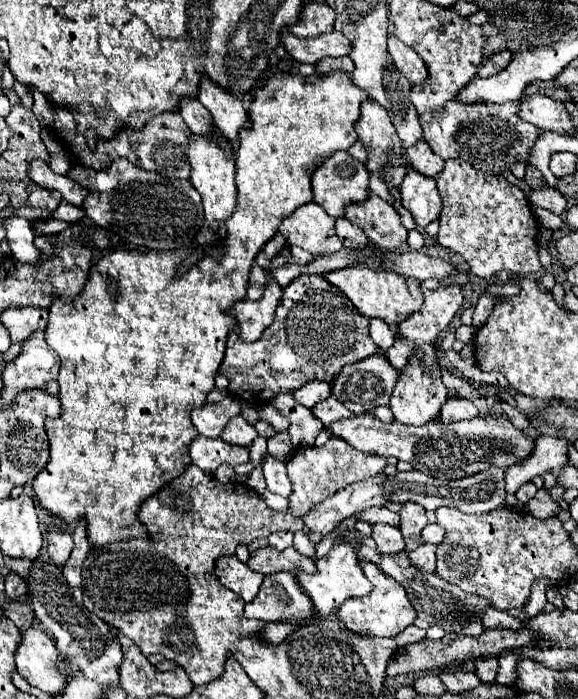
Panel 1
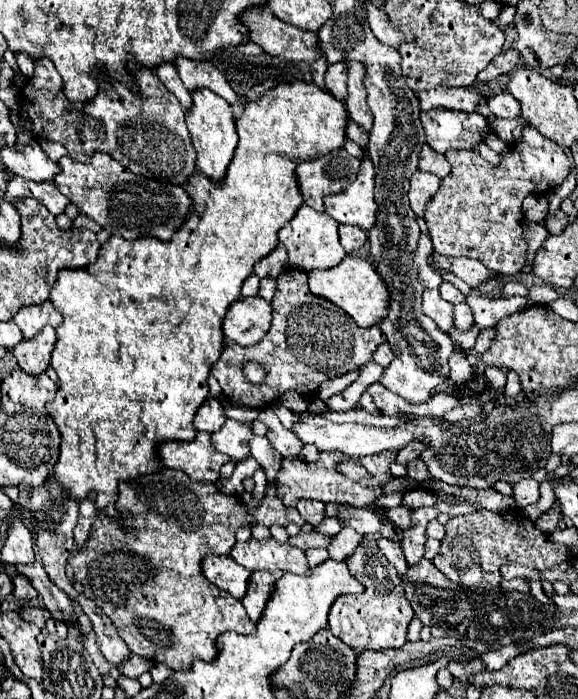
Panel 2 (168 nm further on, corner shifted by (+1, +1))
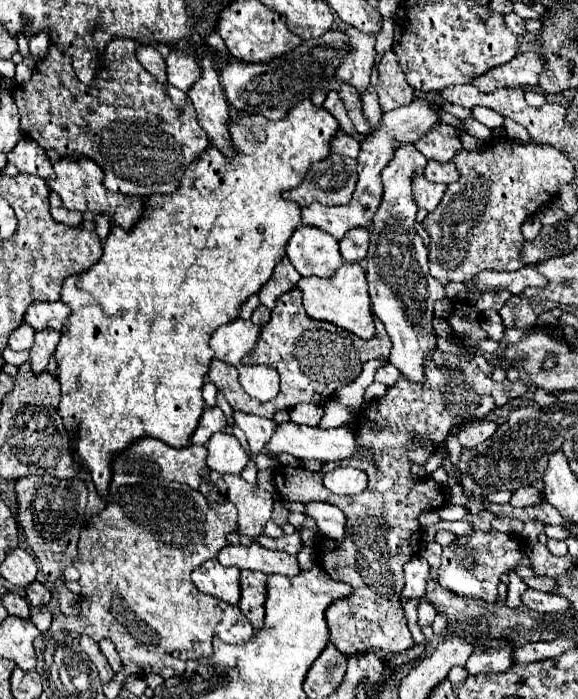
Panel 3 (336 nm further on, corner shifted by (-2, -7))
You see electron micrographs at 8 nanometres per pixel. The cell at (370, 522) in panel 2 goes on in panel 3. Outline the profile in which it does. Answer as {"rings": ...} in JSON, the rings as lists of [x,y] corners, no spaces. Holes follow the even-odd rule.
{"rings":[[[308,502],[306,504],[306,514],[312,516],[318,524],[318,530],[332,538],[332,540],[342,540],[346,532],[346,516],[340,512],[336,506],[328,506],[324,502]]]}

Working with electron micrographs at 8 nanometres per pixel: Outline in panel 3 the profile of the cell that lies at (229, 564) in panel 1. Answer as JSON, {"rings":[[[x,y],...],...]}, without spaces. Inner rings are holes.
{"rings":[[[208,560],[192,572],[192,582],[204,594],[216,596],[232,606],[240,602],[240,570],[222,566],[218,560]]]}

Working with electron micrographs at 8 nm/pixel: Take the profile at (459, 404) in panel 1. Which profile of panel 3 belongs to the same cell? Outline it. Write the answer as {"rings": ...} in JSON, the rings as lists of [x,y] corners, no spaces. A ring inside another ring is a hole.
{"rings":[[[479,420],[465,424],[457,435],[462,447],[476,447],[496,432],[498,425],[494,421]]]}

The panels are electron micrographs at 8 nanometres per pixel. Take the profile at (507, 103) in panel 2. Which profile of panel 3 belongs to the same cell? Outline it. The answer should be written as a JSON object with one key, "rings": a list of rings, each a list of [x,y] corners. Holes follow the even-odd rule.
{"rings":[[[476,106],[472,112],[474,112],[474,118],[480,120],[488,128],[502,128],[504,126],[504,116],[500,116],[498,112],[492,112],[482,106]]]}

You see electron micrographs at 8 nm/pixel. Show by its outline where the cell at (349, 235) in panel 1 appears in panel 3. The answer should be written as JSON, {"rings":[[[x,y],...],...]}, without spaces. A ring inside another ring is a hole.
{"rings":[[[352,228],[348,234],[340,240],[340,254],[346,262],[362,262],[368,252],[368,238],[370,230],[366,228]]]}

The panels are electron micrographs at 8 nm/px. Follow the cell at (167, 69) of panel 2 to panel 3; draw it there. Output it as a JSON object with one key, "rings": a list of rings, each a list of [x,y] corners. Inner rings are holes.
{"rings":[[[138,46],[138,48],[136,48],[136,58],[140,60],[140,64],[142,64],[152,76],[156,76],[156,80],[160,80],[162,84],[166,84],[166,62],[164,62],[162,54],[160,54],[156,48]]]}

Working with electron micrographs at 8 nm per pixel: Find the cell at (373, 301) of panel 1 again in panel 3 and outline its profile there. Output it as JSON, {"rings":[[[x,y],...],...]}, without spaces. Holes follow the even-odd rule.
{"rings":[[[346,262],[332,278],[316,278],[308,276],[298,282],[302,294],[304,294],[304,308],[308,316],[316,320],[328,320],[336,326],[342,326],[356,336],[368,340],[376,336],[374,330],[374,316],[372,316],[372,306],[370,306],[370,296],[368,296],[368,280],[366,272],[362,270],[360,264],[350,264]]]}

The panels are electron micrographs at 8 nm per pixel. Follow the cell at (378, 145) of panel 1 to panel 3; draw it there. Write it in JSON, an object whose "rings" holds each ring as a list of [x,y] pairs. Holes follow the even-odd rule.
{"rings":[[[340,24],[340,28],[350,36],[352,52],[342,62],[342,66],[336,70],[336,76],[338,76],[338,80],[352,84],[358,90],[358,94],[362,94],[370,84],[370,70],[376,60],[376,50],[374,50],[376,38],[364,34],[348,24]]]}

